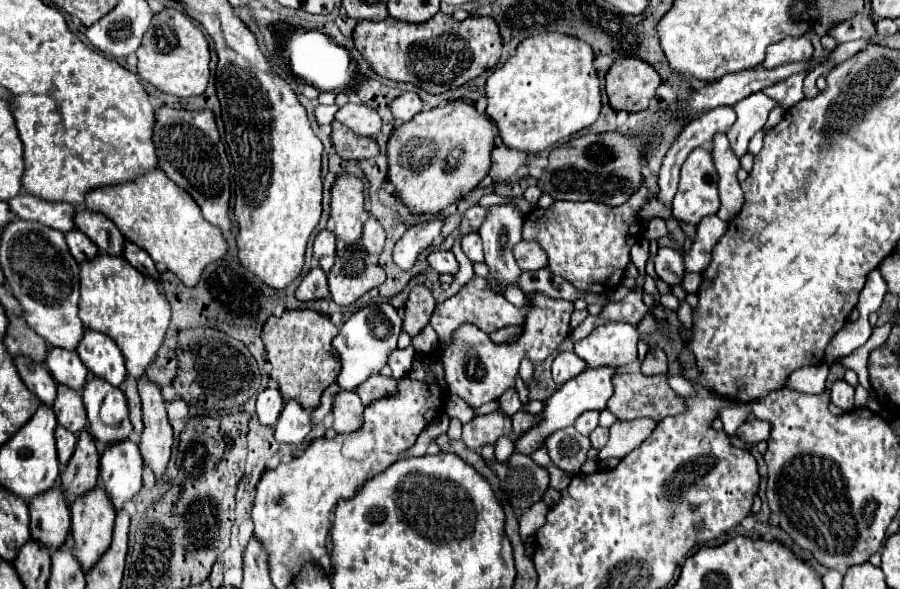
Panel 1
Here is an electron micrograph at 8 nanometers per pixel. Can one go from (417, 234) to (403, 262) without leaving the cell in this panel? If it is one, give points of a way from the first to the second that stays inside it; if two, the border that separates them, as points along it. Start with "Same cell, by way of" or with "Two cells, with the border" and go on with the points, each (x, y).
Same cell, by way of (413, 248)

